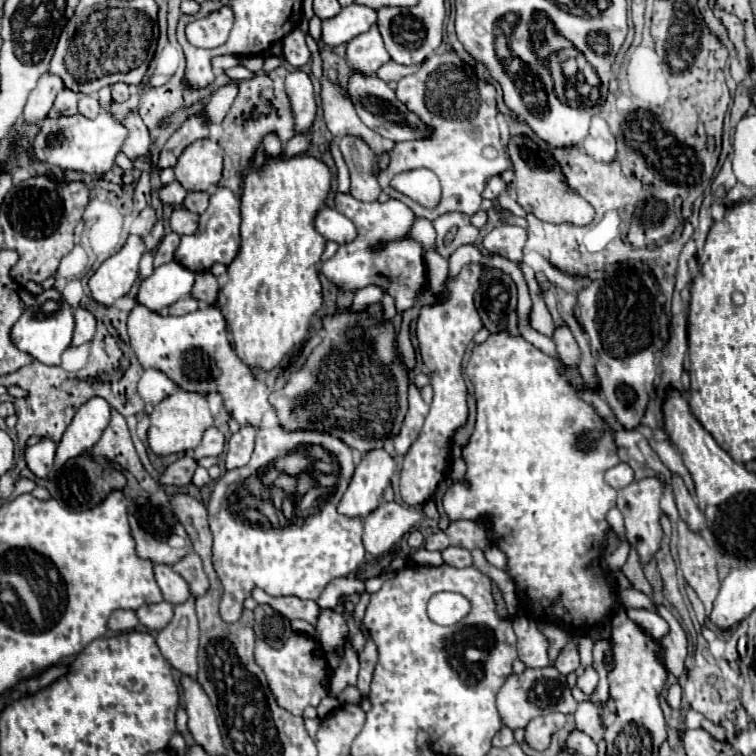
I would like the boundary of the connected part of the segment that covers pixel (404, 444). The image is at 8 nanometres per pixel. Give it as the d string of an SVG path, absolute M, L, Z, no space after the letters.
M411 383L409 385L409 413L407 413L407 417L403 421L401 433L393 439L397 455L401 455L401 457L407 455L409 447L417 441L419 431L423 427L423 421L427 417L427 411L429 411L429 405L419 395L419 389L415 389L415 385Z

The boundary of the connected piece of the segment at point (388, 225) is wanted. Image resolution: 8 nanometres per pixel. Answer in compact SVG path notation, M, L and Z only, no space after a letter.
M337 193L335 203L337 203L337 211L347 213L347 217L355 223L359 235L353 243L341 245L329 261L321 263L321 273L329 281L345 289L361 289L371 283L379 285L385 293L395 297L397 311L405 311L413 307L415 295L425 285L423 247L409 237L409 231L415 221L413 211L397 199L389 199L385 203L379 201L363 203L343 193Z

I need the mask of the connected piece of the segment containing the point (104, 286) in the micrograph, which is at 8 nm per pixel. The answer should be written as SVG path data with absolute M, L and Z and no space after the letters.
M129 235L119 253L109 257L89 279L91 295L97 303L111 307L117 299L129 293L137 281L139 261L145 255L145 241L137 235Z

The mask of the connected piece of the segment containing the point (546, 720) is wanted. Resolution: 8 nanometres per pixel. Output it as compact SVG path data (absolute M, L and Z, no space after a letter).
M549 713L545 717L535 717L525 727L525 741L535 751L543 751L543 749L549 747L553 733L557 733L563 725L565 725L563 713Z

